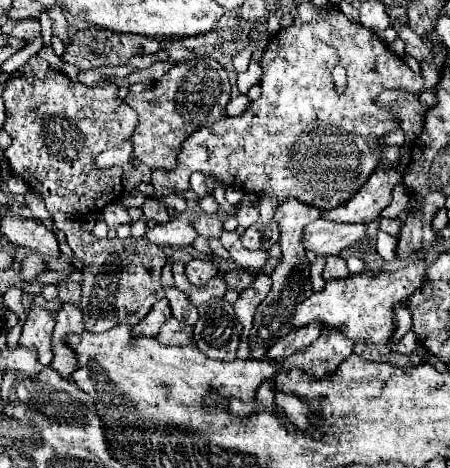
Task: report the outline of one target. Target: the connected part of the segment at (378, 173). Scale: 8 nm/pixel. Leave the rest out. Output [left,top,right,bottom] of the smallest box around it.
[323,165,403,223]

